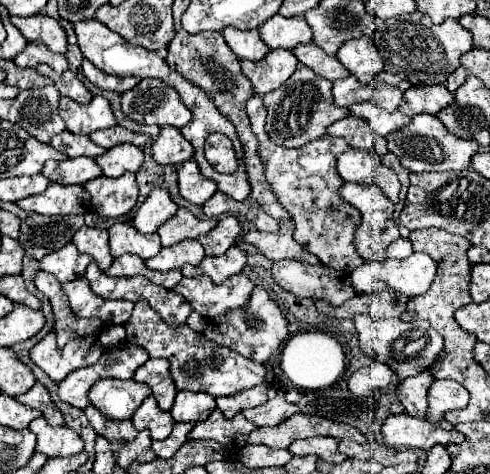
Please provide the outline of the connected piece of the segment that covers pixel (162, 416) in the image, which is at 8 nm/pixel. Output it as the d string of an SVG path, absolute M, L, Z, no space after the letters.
M148 396L142 402L138 412L134 412L132 422L134 422L136 430L150 430L152 440L166 440L174 426L170 412L162 412L158 408L158 402L154 400L154 396Z

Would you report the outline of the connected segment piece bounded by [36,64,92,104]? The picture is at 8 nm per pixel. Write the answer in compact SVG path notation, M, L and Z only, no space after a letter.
M38 64L36 70L38 70L40 74L44 74L44 76L48 76L48 78L52 78L52 80L54 80L54 86L60 90L62 96L68 96L68 98L76 100L78 104L90 104L92 94L88 92L88 88L86 88L70 70L58 74L58 72L54 72L50 66L46 66L46 64Z

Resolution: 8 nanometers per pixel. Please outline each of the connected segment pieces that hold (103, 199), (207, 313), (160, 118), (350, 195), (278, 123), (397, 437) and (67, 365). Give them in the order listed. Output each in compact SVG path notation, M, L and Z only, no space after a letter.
M126 172L120 178L98 176L84 184L84 188L92 196L92 212L98 216L116 218L128 214L138 200L138 184L136 176Z
M236 274L220 286L212 284L210 278L182 278L172 290L182 294L200 316L218 318L228 310L242 308L250 298L252 288L254 284L246 274Z
M142 80L138 86L122 94L122 112L148 126L174 126L182 128L190 122L190 110L178 100L174 88L162 80Z
M344 182L342 188L340 188L340 196L362 212L362 226L358 226L356 236L354 236L354 244L356 244L356 250L360 252L360 256L364 260L372 260L372 262L388 260L386 252L388 252L390 244L400 238L400 232L398 232L396 222L392 218L394 204L374 184L370 186L370 184L350 184L350 182Z
M298 66L296 72L274 92L264 94L264 106L268 110L266 116L266 132L270 140L284 148L300 148L322 134L326 134L326 128L346 118L350 112L348 108L340 108L332 102L332 82L326 82L324 78L316 76L310 68Z
M410 414L388 416L382 424L382 440L388 448L404 450L404 448L420 448L430 450L436 444L456 444L462 442L462 434L454 430L442 430L428 420L414 418Z
M48 332L32 350L32 362L42 368L54 382L60 382L68 372L92 366L102 354L102 346L96 336L86 336L86 340L72 340L62 350L56 348L56 334Z

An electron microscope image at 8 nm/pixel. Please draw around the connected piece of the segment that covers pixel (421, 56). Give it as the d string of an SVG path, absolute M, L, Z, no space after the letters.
M412 12L378 24L372 38L384 60L384 72L400 74L412 86L444 84L446 78L460 66L458 58L472 50L470 30L462 28L458 20L446 18L440 24L432 24L432 20L422 12Z

